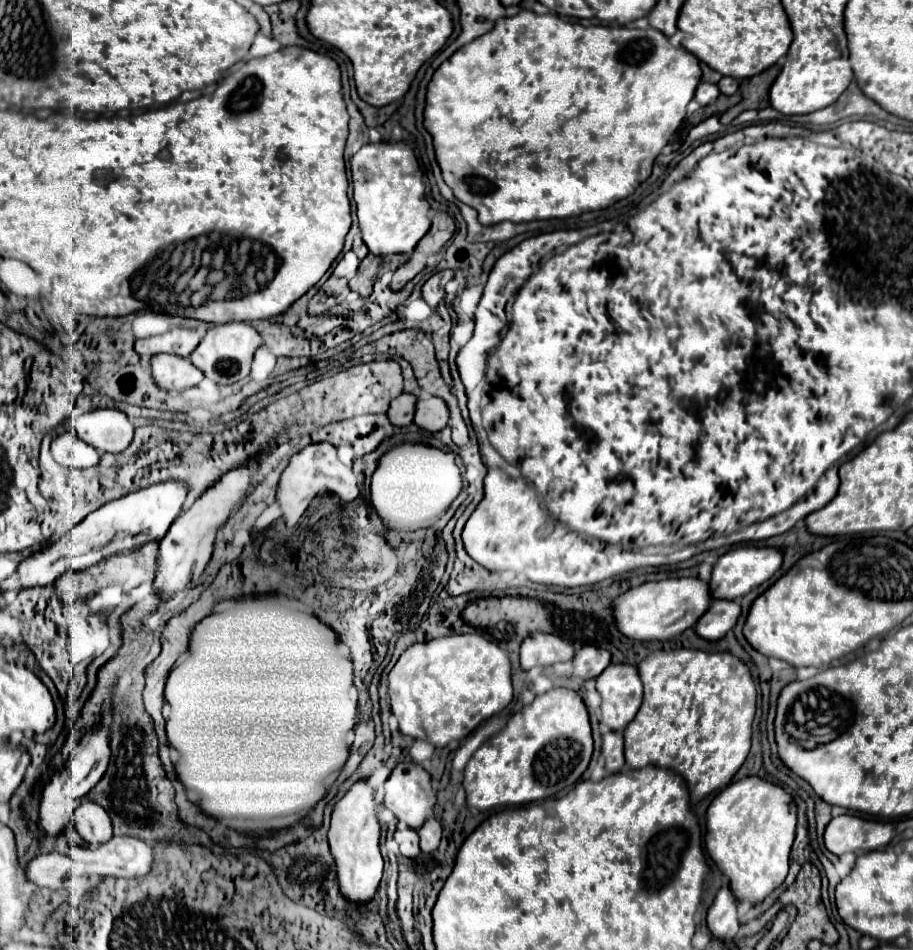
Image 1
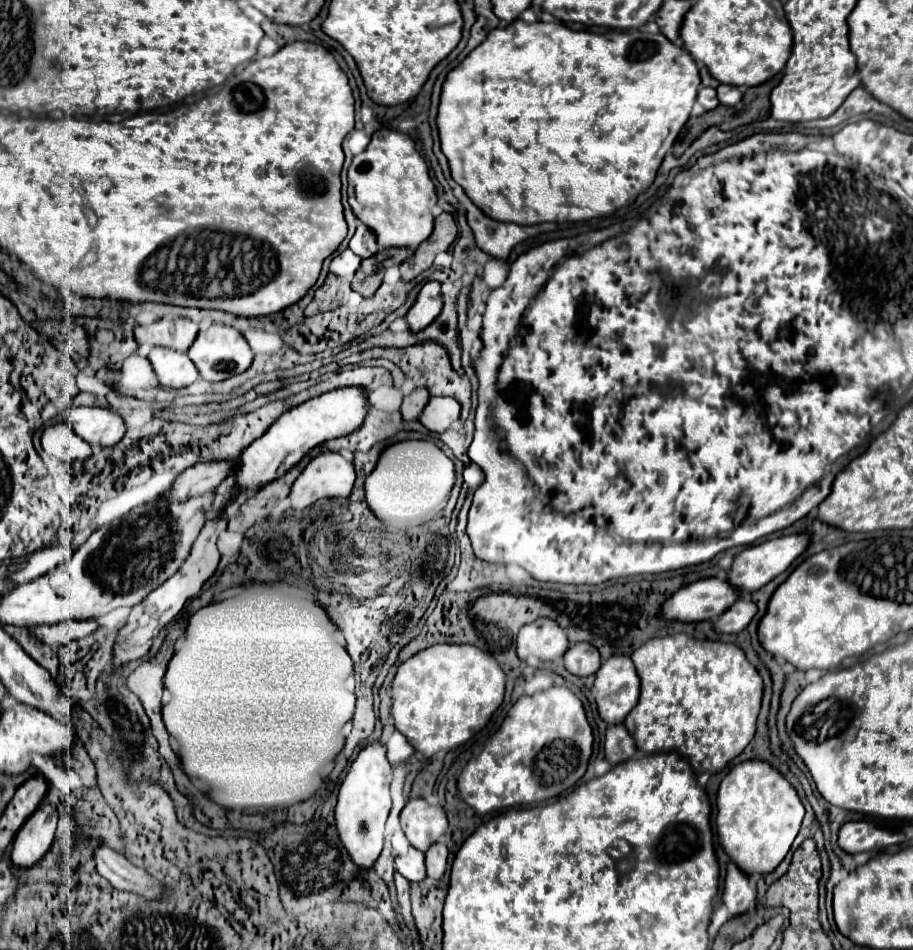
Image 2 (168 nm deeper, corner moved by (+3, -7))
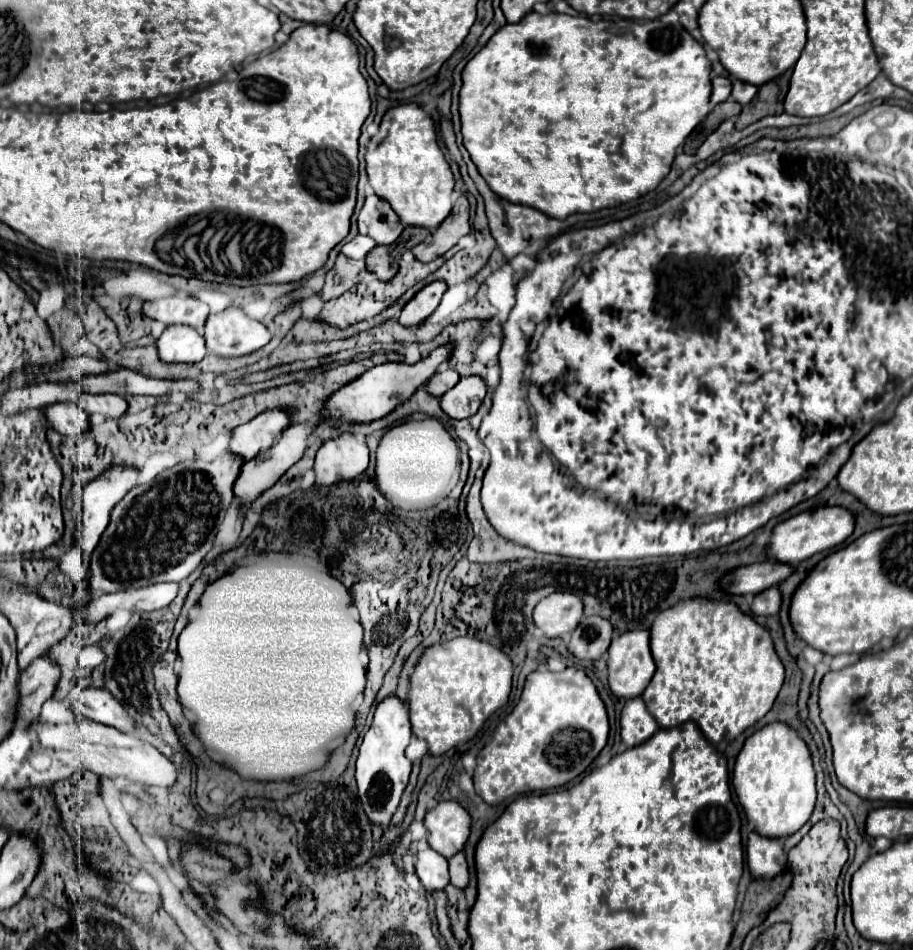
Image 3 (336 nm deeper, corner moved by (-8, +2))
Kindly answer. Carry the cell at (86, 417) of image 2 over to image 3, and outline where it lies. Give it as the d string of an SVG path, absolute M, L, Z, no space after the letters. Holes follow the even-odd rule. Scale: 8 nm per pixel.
M80 393L80 407L88 413L102 413L104 417L118 419L126 413L128 403L124 401L124 397L114 393L102 393L102 395Z

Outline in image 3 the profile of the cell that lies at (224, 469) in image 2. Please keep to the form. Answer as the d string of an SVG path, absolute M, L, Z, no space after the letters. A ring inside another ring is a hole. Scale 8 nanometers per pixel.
M288 407L266 409L264 413L256 415L252 421L240 425L234 431L234 439L228 451L242 455L246 461L250 461L258 453L264 453L266 449L270 449L278 441L284 427L288 425L290 425Z

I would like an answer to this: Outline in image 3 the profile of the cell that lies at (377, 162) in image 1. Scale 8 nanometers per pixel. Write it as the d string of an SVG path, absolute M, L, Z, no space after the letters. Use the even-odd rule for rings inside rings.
M416 103L386 111L372 151L366 151L366 173L374 193L392 205L404 225L434 229L452 209L454 175L438 145L434 119Z

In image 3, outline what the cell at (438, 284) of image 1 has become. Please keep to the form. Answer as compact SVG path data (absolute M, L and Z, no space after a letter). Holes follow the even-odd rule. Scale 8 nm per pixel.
M434 281L430 285L426 285L424 289L420 289L402 309L402 315L400 315L400 325L408 327L408 325L418 325L422 321L426 321L434 311L436 307L440 305L440 299L446 291L446 283L444 281Z

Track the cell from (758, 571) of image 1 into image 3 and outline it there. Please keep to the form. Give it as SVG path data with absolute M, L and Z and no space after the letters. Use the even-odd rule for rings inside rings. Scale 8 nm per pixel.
M818 507L814 511L802 511L774 527L772 541L768 547L770 559L776 559L780 563L800 563L804 559L810 559L816 553L834 549L836 545L844 543L854 531L854 515L844 507Z

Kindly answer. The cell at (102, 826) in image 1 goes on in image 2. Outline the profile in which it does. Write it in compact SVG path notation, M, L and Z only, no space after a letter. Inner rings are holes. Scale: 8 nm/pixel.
M99 846L93 850L93 860L97 864L97 872L111 882L111 886L119 890L131 890L131 892L141 892L143 896L161 898L159 884L155 878L151 878L145 870L133 866L131 862L125 860L125 856L117 854L111 848Z

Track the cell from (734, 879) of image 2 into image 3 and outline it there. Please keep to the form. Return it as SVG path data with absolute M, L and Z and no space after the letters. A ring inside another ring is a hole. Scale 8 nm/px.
M752 831L748 835L746 853L752 877L774 877L786 867L782 837L760 837L756 831Z

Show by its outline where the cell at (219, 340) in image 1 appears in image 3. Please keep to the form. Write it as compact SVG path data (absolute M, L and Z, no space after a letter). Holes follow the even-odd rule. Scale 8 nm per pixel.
M228 307L208 317L204 339L208 351L222 357L238 357L264 347L272 335L266 325L248 317L240 307Z

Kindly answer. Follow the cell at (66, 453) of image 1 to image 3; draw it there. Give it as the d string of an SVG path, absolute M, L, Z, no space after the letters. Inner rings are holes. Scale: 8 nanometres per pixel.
M70 401L46 405L44 417L62 435L80 435L88 431L88 415L76 403Z

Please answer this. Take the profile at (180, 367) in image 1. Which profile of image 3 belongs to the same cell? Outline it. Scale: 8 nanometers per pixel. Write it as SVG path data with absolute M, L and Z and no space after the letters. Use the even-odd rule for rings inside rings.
M168 325L158 339L164 363L196 363L206 355L204 337L190 325Z

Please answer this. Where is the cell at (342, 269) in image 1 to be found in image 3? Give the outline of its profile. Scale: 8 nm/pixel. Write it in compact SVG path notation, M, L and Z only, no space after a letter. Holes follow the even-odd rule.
M356 235L350 243L346 243L346 245L342 247L342 253L344 253L346 257L350 257L350 259L364 259L374 245L376 245L376 241L372 241L370 237L366 237L366 235Z

